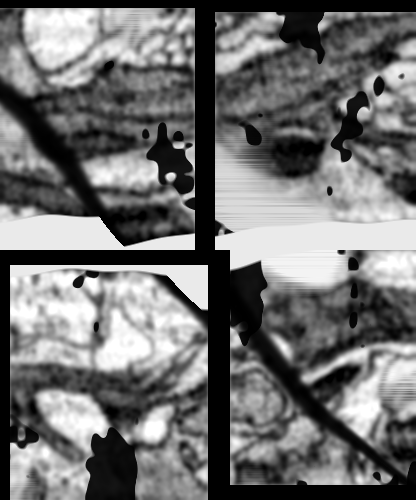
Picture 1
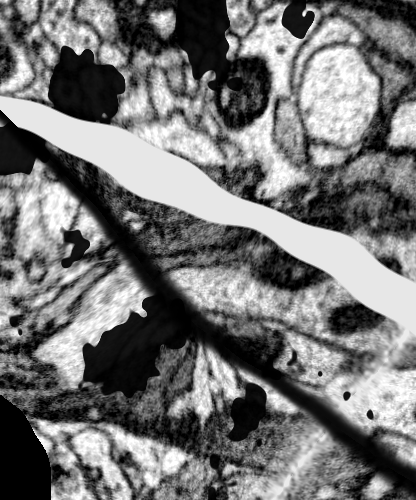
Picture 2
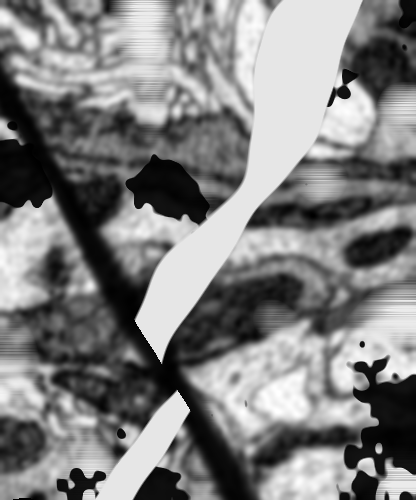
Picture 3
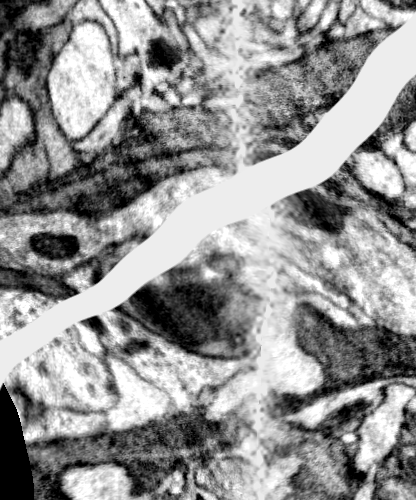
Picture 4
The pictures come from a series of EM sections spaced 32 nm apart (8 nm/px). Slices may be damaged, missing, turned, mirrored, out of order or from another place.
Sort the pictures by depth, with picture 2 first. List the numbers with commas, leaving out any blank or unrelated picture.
2, 4, 1, 3

